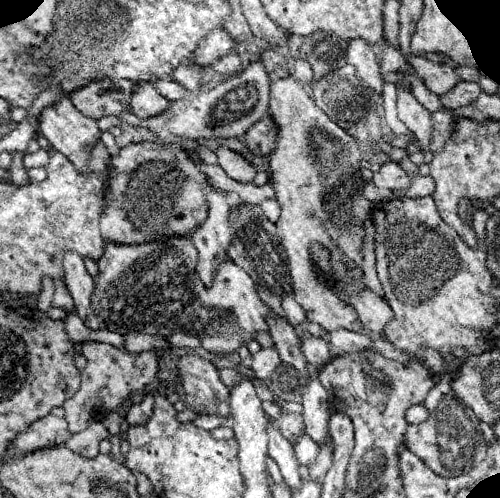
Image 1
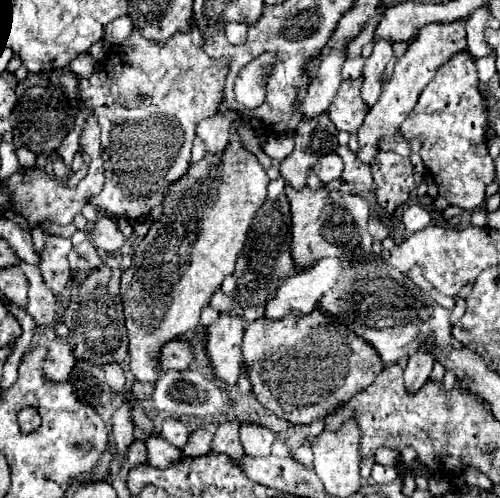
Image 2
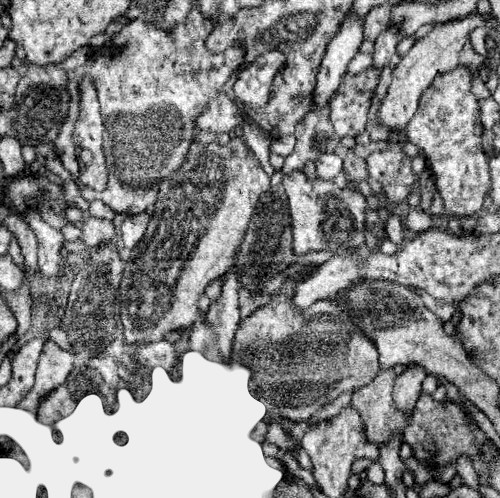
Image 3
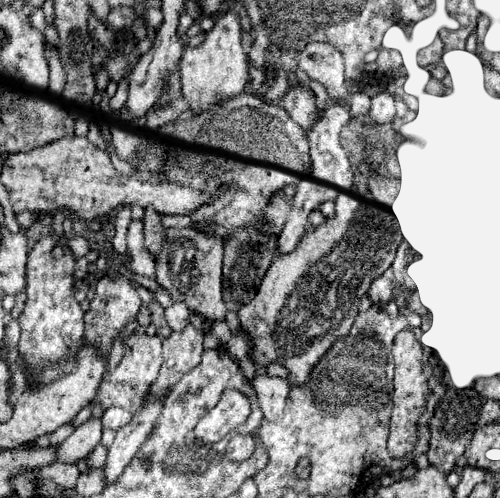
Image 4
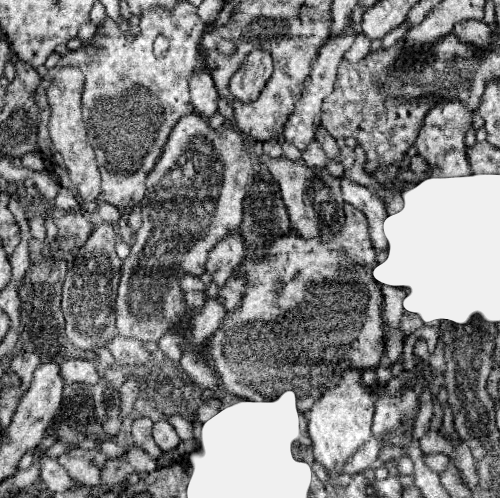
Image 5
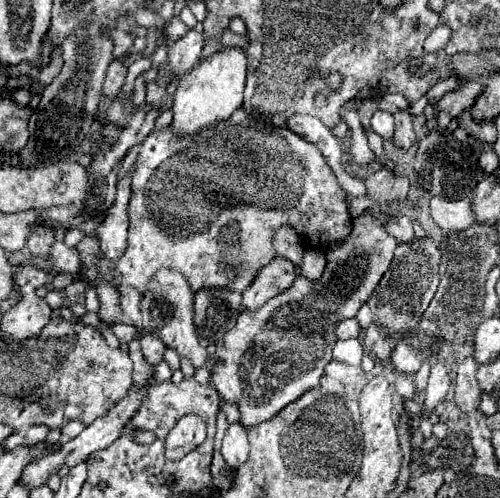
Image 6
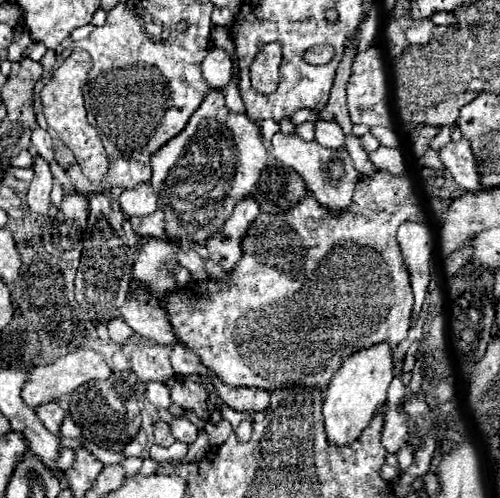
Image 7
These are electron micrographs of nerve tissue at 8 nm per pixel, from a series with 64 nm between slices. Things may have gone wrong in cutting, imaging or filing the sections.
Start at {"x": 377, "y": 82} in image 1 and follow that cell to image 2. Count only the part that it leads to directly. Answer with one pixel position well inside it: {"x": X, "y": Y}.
{"x": 60, "y": 360}

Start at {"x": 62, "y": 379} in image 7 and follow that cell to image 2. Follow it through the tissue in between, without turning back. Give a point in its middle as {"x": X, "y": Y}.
{"x": 115, "y": 376}

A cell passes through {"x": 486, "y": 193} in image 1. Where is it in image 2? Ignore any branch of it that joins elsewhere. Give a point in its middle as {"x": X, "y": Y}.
{"x": 33, "y": 197}

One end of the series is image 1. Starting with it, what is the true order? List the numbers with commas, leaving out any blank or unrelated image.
1, 2, 3, 4, 5, 6, 7

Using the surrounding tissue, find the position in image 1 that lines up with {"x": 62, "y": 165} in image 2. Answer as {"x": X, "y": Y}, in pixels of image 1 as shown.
{"x": 477, "y": 204}

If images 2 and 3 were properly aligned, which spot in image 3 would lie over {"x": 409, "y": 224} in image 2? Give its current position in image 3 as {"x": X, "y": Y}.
{"x": 407, "y": 228}

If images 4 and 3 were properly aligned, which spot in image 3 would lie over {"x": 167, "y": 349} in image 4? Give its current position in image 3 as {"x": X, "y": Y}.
{"x": 330, "y": 129}

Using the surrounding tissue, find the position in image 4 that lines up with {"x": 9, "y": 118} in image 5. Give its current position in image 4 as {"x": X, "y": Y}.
{"x": 467, "y": 424}

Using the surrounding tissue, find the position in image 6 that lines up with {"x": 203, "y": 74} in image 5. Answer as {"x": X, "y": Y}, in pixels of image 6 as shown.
{"x": 232, "y": 454}

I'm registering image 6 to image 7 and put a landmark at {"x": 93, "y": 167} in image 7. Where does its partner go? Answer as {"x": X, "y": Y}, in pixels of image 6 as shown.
{"x": 377, "y": 400}

